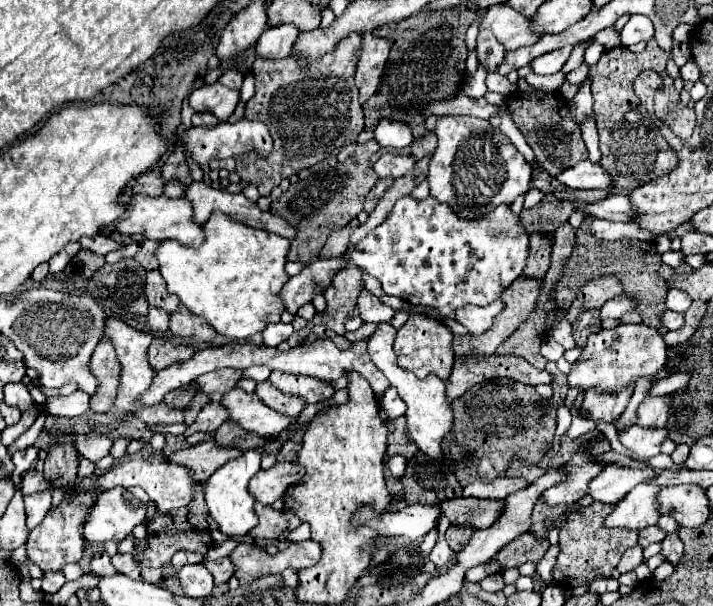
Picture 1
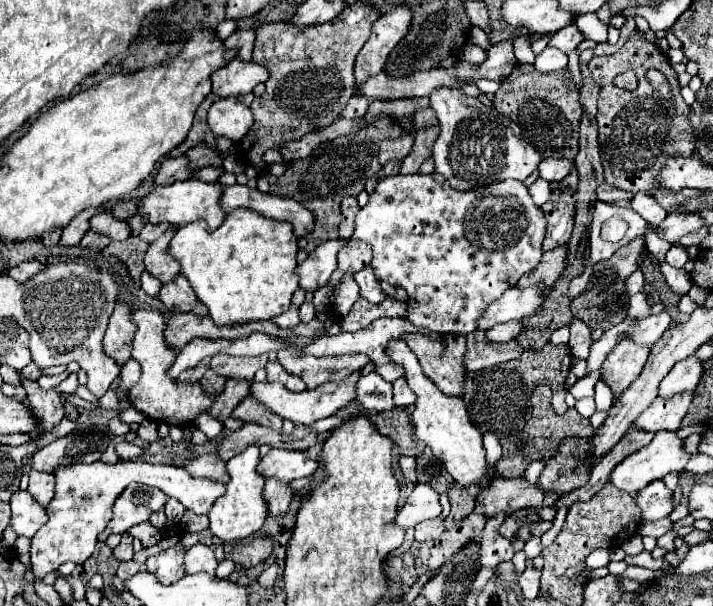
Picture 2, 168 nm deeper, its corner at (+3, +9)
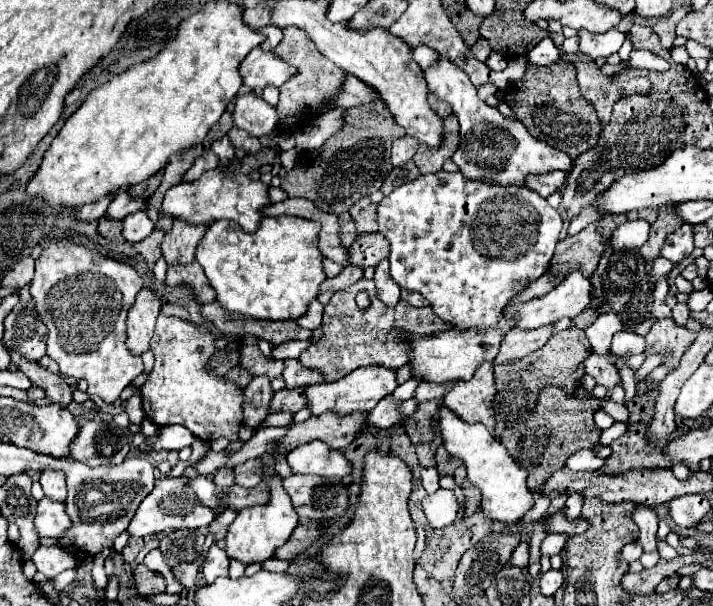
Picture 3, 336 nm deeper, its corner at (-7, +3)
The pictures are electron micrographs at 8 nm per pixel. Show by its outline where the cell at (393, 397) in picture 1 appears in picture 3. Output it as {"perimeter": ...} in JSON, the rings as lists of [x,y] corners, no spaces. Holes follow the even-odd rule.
{"perimeter":[[[422,382],[414,394],[414,398],[418,402],[426,402],[426,400],[434,400],[434,398],[442,398],[448,388],[452,388],[452,384],[456,382],[448,382],[448,384],[432,384],[432,382]]]}

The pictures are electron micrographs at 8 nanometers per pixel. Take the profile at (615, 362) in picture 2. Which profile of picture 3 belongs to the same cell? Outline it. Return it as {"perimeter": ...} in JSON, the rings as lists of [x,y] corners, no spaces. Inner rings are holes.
{"perimeter":[[[662,318],[658,320],[650,334],[646,336],[646,352],[648,354],[658,354],[658,352],[670,352],[672,356],[664,362],[668,368],[676,368],[684,350],[696,340],[696,334],[690,332],[686,326],[676,326],[672,318]]]}

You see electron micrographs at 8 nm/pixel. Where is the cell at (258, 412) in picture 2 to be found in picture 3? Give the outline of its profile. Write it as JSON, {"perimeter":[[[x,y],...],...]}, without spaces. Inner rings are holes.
{"perimeter":[[[294,388],[294,390],[280,390],[274,394],[272,398],[272,412],[280,412],[280,410],[288,410],[292,414],[296,414],[298,410],[302,410],[308,404],[308,400],[304,400],[304,388]]]}

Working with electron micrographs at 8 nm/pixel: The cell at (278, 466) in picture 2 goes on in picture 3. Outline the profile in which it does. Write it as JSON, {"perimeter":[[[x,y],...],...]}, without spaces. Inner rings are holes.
{"perimeter":[[[314,440],[288,452],[286,456],[294,474],[316,474],[316,476],[348,476],[352,464],[346,460],[342,450],[328,448],[328,444]]]}

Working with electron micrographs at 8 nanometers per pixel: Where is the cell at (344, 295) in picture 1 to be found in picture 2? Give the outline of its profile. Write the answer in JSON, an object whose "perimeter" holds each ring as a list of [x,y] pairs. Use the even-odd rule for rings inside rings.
{"perimeter":[[[348,242],[340,252],[338,252],[338,268],[330,278],[330,286],[338,286],[344,274],[356,274],[358,270],[364,270],[370,266],[372,260],[372,250],[364,242]]]}

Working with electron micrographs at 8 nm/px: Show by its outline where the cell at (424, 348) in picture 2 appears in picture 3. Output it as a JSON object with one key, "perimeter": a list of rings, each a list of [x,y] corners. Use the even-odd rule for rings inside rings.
{"perimeter":[[[484,362],[472,380],[456,382],[456,386],[444,396],[444,406],[468,424],[484,424],[494,434],[494,372],[492,362]]]}

